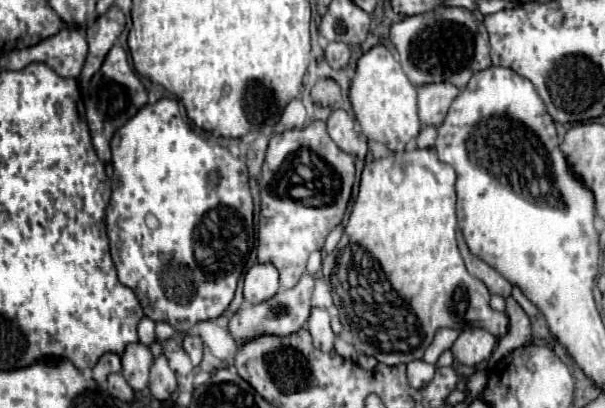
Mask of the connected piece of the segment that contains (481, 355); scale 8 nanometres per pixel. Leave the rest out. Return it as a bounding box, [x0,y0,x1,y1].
[450,329,496,367]

